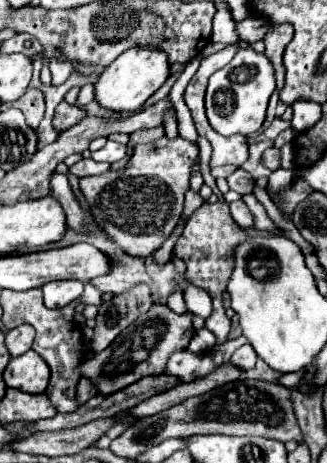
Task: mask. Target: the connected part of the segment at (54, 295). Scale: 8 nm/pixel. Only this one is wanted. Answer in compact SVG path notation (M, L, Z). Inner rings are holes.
M78 280L48 282L46 286L42 286L42 292L44 292L44 304L48 308L62 308L80 298L80 294L84 292L84 284Z

